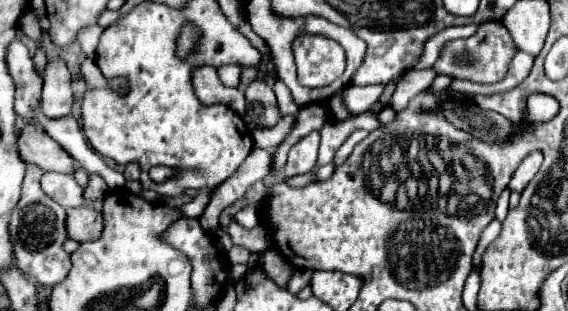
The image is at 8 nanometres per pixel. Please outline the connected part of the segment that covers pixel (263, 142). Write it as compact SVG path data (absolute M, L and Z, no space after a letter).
M289 116L289 118L285 118L283 122L279 122L275 128L271 128L269 132L267 132L267 130L255 130L255 132L253 132L255 146L257 146L257 148L265 148L265 150L273 150L273 148L289 134L293 122L295 122L295 118Z

